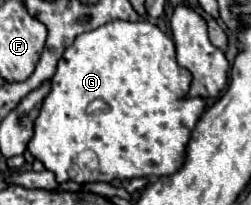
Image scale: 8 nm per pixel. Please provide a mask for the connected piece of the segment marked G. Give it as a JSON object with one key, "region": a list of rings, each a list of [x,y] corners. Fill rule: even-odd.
{"region":[[[116,20],[80,34],[74,44],[66,48],[50,82],[52,90],[36,118],[34,138],[30,140],[28,150],[56,174],[58,184],[66,180],[88,184],[110,182],[114,178],[128,180],[174,174],[184,164],[190,132],[206,108],[204,98],[186,98],[192,74],[178,66],[174,42],[156,24],[146,20]]]}

